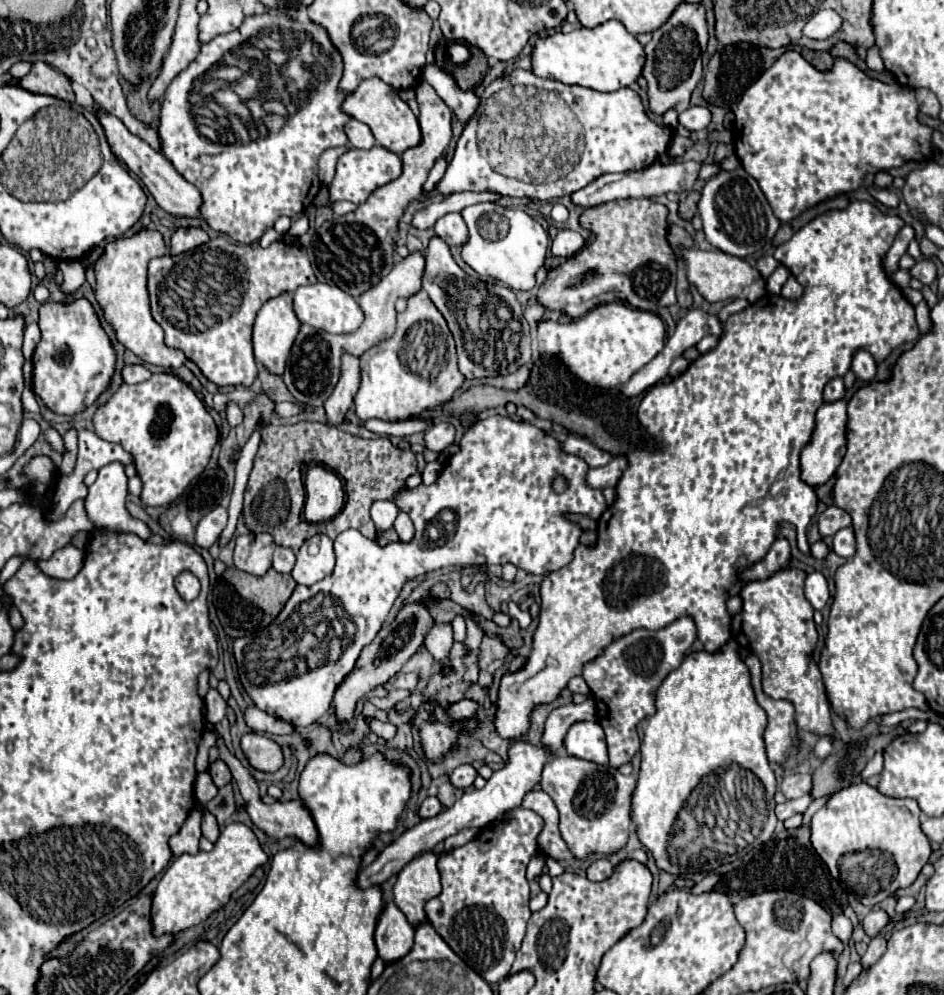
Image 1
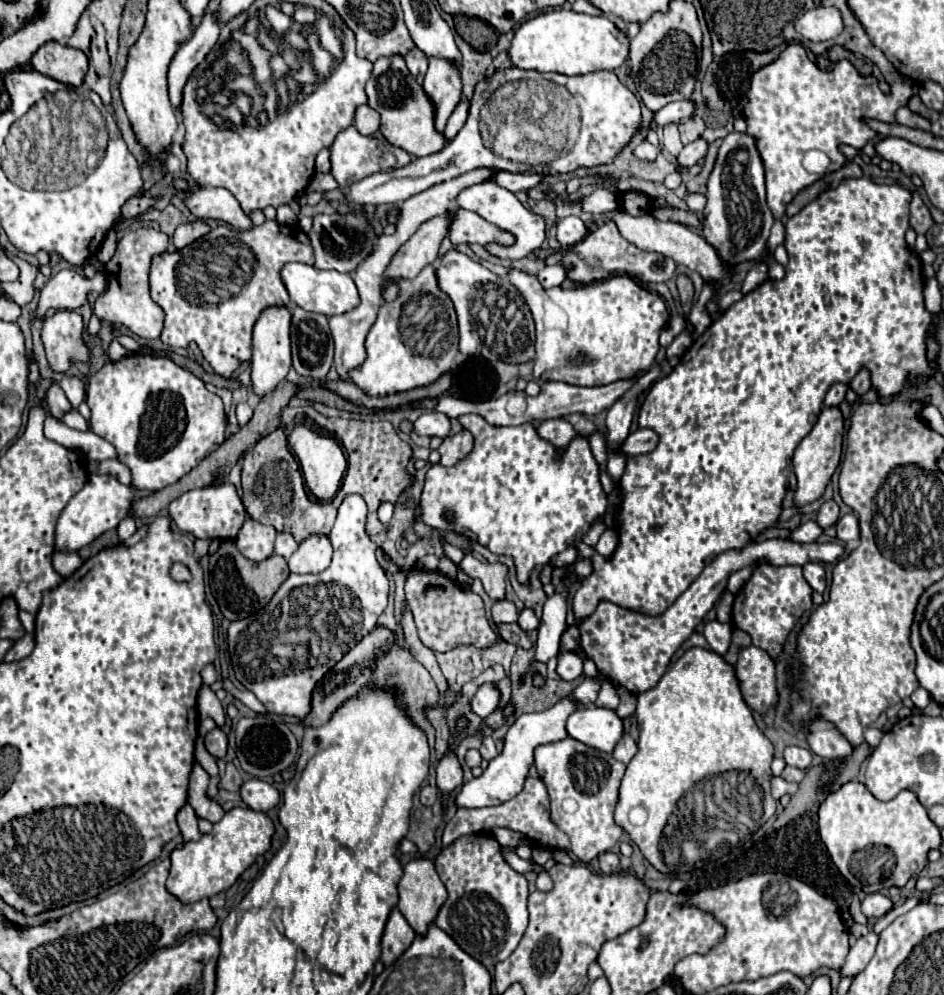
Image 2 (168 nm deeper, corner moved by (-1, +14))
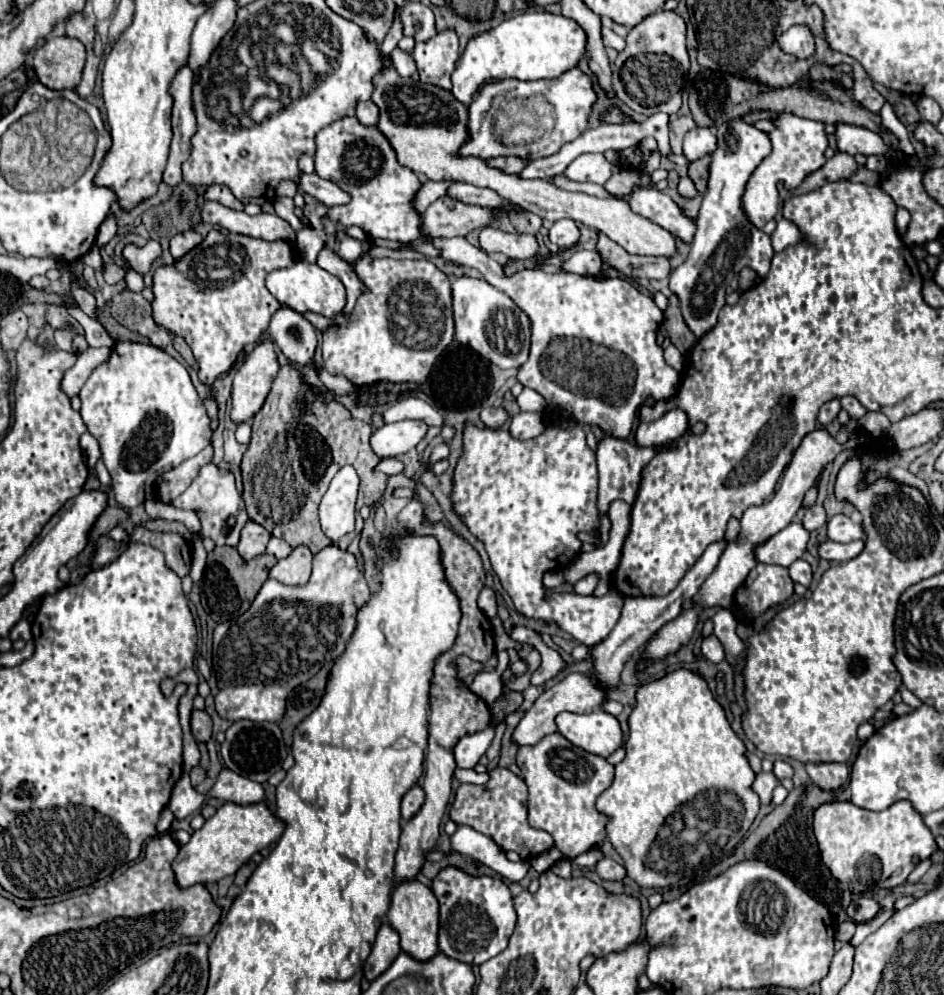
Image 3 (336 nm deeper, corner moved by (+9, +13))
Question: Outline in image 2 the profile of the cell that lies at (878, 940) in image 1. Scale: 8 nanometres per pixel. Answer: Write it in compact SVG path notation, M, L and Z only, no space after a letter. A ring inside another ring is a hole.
M868 932L866 936L858 938L856 944L848 952L840 974L842 976L856 976L858 972L862 972L866 968L866 964L870 962L870 958L874 956L876 944L878 944L878 934L874 934L874 932Z

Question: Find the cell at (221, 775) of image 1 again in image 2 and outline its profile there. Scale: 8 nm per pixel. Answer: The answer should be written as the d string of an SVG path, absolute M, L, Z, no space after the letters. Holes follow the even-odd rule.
M214 728L206 734L206 750L214 756L214 758L222 758L226 754L226 746L228 746L228 740L226 740L226 734L222 728Z

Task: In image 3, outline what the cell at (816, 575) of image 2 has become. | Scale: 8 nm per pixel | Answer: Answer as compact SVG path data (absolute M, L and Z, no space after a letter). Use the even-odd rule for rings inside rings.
M798 559L788 569L790 569L790 577L792 577L794 583L802 583L804 587L810 587L810 583L812 583L812 569L810 569L810 565L806 561Z

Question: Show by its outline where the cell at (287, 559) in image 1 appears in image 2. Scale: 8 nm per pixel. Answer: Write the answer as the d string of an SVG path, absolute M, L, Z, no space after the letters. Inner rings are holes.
M282 532L282 534L276 536L276 550L274 550L274 554L290 558L296 552L296 548L298 548L298 542L292 538L292 534L284 534Z

